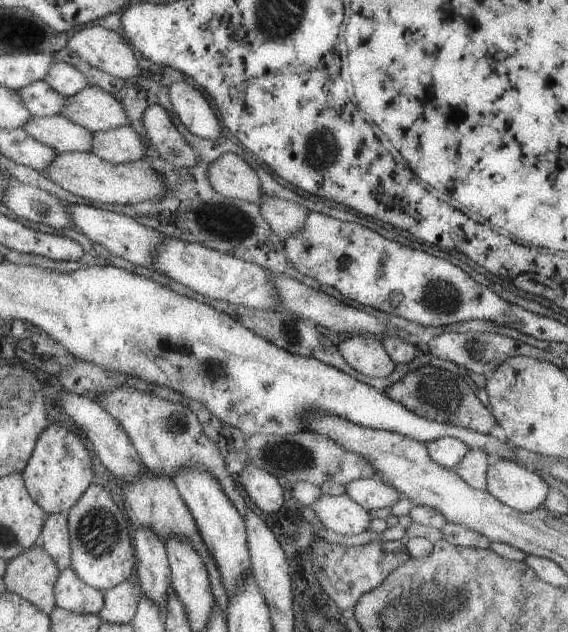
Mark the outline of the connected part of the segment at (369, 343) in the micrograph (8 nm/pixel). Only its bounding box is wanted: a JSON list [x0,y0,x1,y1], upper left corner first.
[339,336,397,378]

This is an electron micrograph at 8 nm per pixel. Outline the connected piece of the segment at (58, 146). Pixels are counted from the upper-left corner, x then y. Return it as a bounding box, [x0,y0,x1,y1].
[24,115,93,153]

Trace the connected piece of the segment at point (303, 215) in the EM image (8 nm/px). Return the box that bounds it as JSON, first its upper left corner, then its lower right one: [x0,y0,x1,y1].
[260,194,309,241]

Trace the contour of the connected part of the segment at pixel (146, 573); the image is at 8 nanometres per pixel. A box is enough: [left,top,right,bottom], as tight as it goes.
[134,526,172,614]

